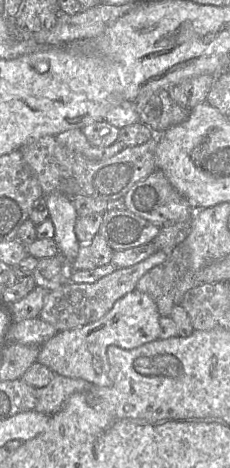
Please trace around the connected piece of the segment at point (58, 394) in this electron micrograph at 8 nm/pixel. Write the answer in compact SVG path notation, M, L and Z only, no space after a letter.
M55 374L45 387L37 389L37 412L54 415L74 393L89 390L94 385L80 378L72 378Z

